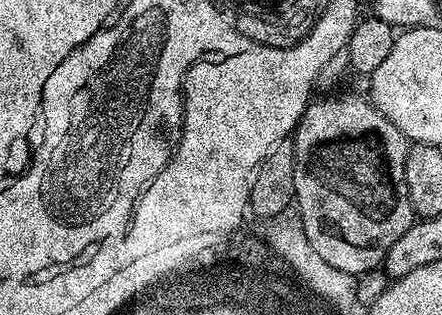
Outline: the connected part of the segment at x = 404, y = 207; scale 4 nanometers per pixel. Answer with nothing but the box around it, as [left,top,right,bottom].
[296,93,415,275]

